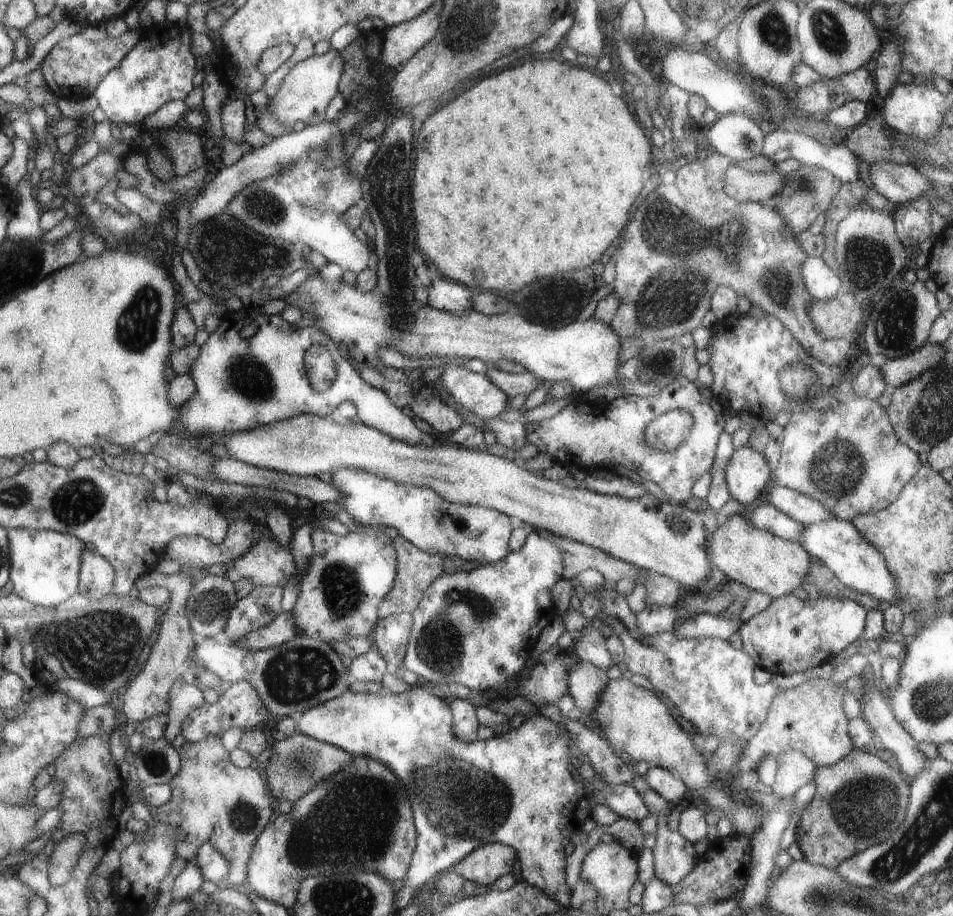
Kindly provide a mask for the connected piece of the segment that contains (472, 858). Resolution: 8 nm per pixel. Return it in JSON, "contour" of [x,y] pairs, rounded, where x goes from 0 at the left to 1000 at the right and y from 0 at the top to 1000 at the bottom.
{"contour":[[[511,920],[502,924],[482,943],[475,944],[475,952],[498,965],[515,969],[517,961],[536,950],[540,934],[535,924],[526,920]]]}

